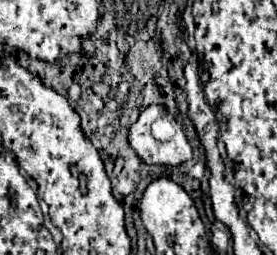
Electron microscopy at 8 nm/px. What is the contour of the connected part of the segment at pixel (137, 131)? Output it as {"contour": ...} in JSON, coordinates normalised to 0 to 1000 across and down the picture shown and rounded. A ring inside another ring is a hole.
{"contour":[[[542,412],[527,420],[498,475],[469,498],[469,569],[491,592],[491,608],[534,639],[534,647],[599,647],[599,655],[635,655],[650,639],[671,639],[693,624],[693,584],[664,537],[664,514],[643,506],[628,545],[606,561],[578,561],[570,545],[549,537],[542,490],[599,451],[599,427],[585,412]]]}

